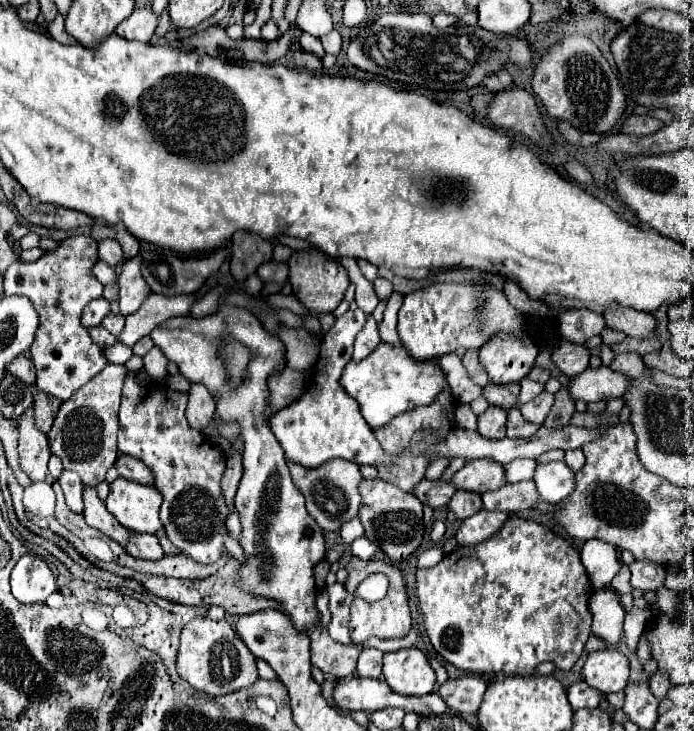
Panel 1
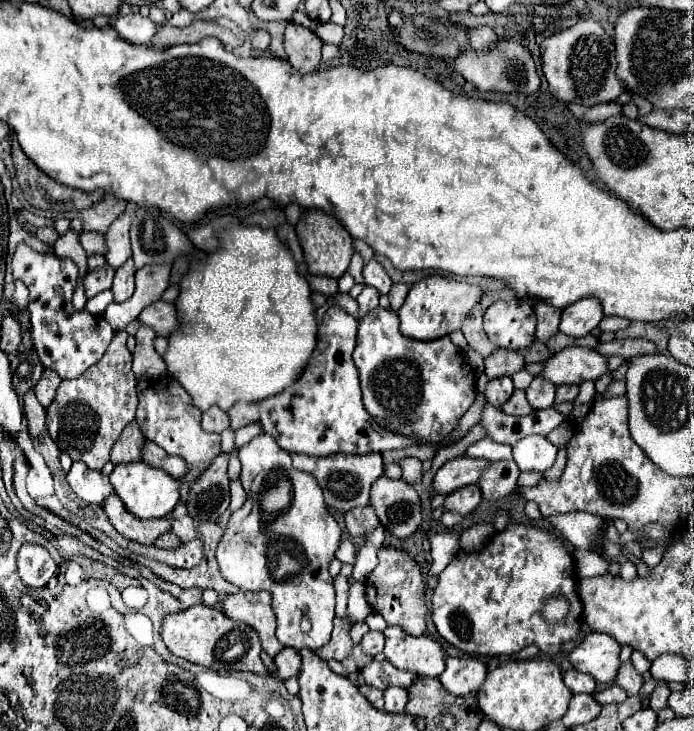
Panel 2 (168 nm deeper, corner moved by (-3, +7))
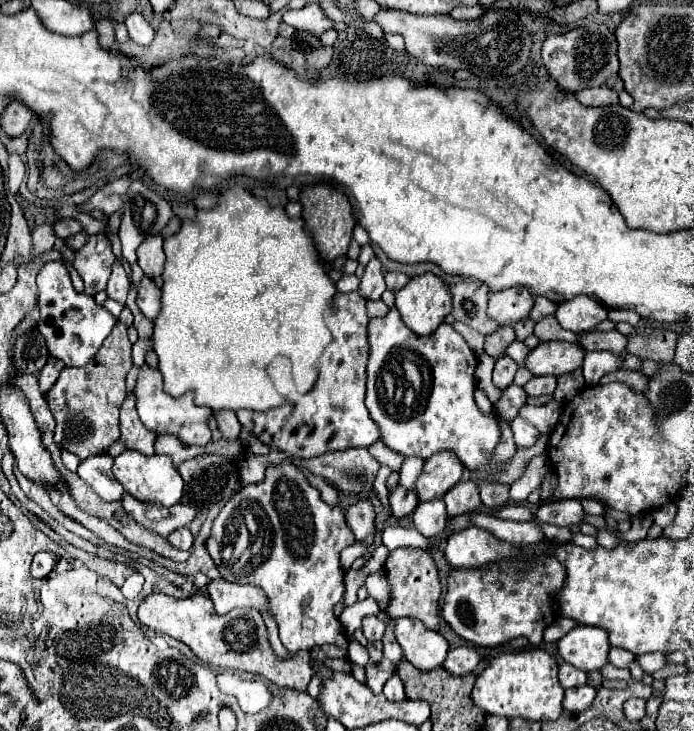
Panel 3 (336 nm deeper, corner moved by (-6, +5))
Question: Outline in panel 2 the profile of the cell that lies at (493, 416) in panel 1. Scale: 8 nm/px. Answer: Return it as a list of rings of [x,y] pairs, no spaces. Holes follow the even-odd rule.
[[[500,377],[500,379],[492,379],[486,385],[486,403],[490,403],[496,409],[502,409],[502,405],[512,397],[512,379],[510,377]]]

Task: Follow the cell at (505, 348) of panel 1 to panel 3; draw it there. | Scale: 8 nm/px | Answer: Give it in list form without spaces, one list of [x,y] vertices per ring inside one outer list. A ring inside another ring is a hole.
[[[511,287],[489,293],[487,315],[495,319],[499,325],[515,325],[517,321],[529,317],[531,307],[533,307],[531,291],[523,287]]]

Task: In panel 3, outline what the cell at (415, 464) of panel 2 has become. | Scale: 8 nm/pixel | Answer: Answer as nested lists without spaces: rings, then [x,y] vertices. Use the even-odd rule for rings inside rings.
[[[375,441],[373,445],[367,447],[367,451],[369,451],[381,465],[391,467],[393,471],[399,471],[399,469],[401,469],[401,463],[403,463],[403,459],[405,459],[403,455],[399,455],[399,453],[391,451],[391,449],[387,449],[387,445],[383,445],[383,441]]]

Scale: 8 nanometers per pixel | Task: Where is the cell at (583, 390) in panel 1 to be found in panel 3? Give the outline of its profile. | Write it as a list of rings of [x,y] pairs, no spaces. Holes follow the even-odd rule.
[[[545,341],[529,351],[525,367],[533,375],[563,375],[583,365],[583,349],[577,343]]]

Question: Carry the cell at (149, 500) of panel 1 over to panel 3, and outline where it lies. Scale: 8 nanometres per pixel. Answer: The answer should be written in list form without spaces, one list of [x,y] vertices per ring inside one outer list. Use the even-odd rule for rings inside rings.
[[[125,449],[121,455],[115,457],[113,475],[125,487],[127,493],[131,493],[135,499],[145,503],[161,503],[169,507],[169,505],[175,505],[183,495],[183,479],[177,467],[173,465],[171,457],[165,457],[165,455],[143,455],[139,451]]]

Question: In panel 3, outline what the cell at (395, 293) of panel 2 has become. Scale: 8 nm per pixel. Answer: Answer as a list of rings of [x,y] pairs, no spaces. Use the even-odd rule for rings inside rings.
[[[387,271],[385,273],[385,283],[391,291],[399,291],[401,287],[405,287],[409,281],[409,277],[405,273],[393,273],[393,271]]]

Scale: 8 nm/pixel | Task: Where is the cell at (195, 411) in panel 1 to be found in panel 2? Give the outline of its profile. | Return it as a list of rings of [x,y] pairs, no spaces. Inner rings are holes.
[[[210,407],[208,411],[202,413],[202,427],[204,431],[212,431],[212,433],[222,433],[224,429],[228,429],[228,415],[220,409],[220,407]]]

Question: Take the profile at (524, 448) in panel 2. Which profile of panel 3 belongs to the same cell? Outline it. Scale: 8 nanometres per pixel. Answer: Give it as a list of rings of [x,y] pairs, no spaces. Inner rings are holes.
[[[515,417],[511,421],[511,427],[513,427],[513,433],[515,433],[515,443],[519,447],[529,447],[535,443],[535,439],[541,435],[529,421],[523,421],[523,417]]]

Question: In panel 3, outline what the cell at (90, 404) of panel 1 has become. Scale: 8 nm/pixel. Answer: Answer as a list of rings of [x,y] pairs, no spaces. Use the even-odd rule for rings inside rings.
[[[117,321],[111,335],[99,347],[99,353],[83,367],[65,367],[59,381],[47,391],[45,399],[55,417],[55,443],[87,459],[91,455],[107,453],[109,447],[119,439],[119,407],[125,401],[125,375],[133,367],[131,363],[131,341],[127,339],[127,327]]]

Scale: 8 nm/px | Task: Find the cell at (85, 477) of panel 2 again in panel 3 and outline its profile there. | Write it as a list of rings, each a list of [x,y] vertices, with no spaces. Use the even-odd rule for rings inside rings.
[[[101,453],[99,457],[89,457],[87,461],[79,463],[79,477],[87,481],[95,493],[105,501],[119,501],[125,493],[123,485],[113,477],[111,471],[113,457],[109,453]]]

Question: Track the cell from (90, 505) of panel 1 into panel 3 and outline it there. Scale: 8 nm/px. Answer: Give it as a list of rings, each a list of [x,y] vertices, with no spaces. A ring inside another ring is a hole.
[[[129,493],[123,495],[123,507],[131,517],[135,517],[137,523],[141,523],[143,527],[147,527],[151,531],[157,531],[163,537],[167,537],[169,533],[173,533],[179,527],[189,525],[199,513],[199,509],[195,509],[191,505],[183,505],[183,503],[175,503],[169,509],[163,505],[139,503]]]

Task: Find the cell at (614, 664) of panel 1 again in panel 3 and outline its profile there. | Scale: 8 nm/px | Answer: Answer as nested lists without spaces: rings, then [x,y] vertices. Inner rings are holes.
[[[577,625],[557,641],[559,655],[581,671],[599,671],[605,663],[609,663],[609,649],[611,645],[607,633],[599,627]]]

